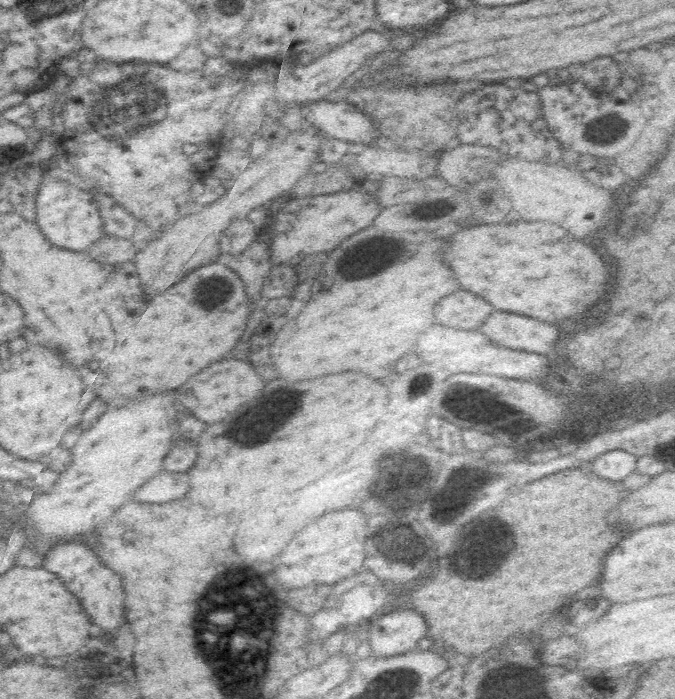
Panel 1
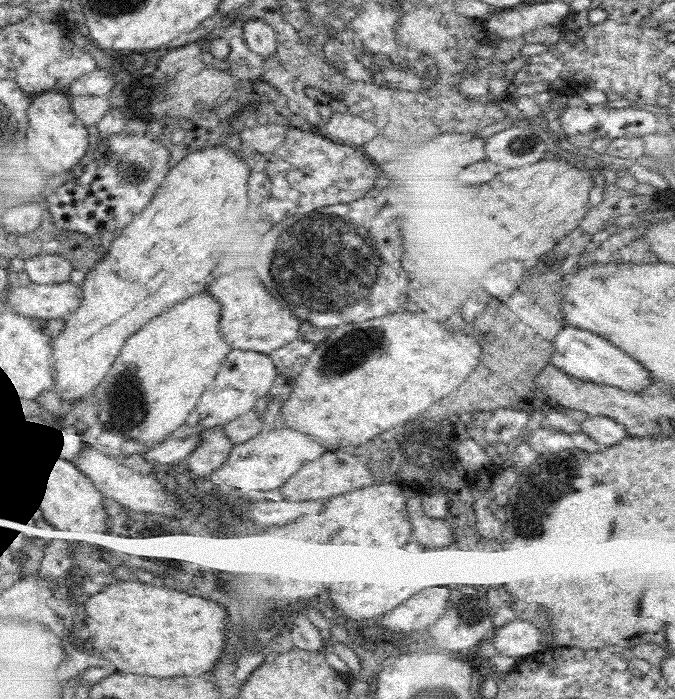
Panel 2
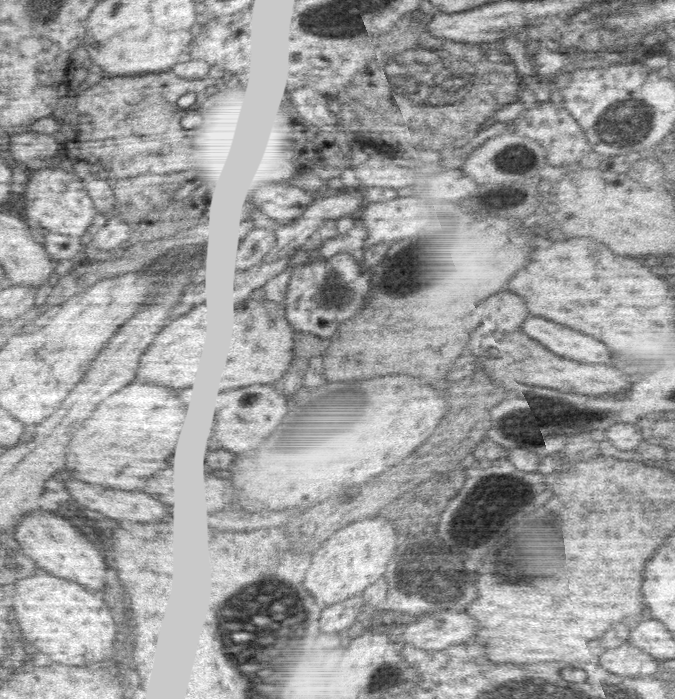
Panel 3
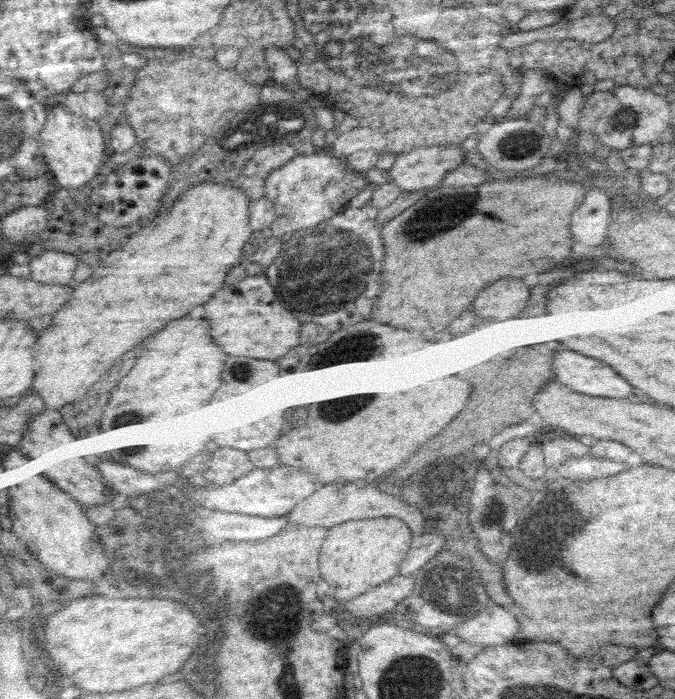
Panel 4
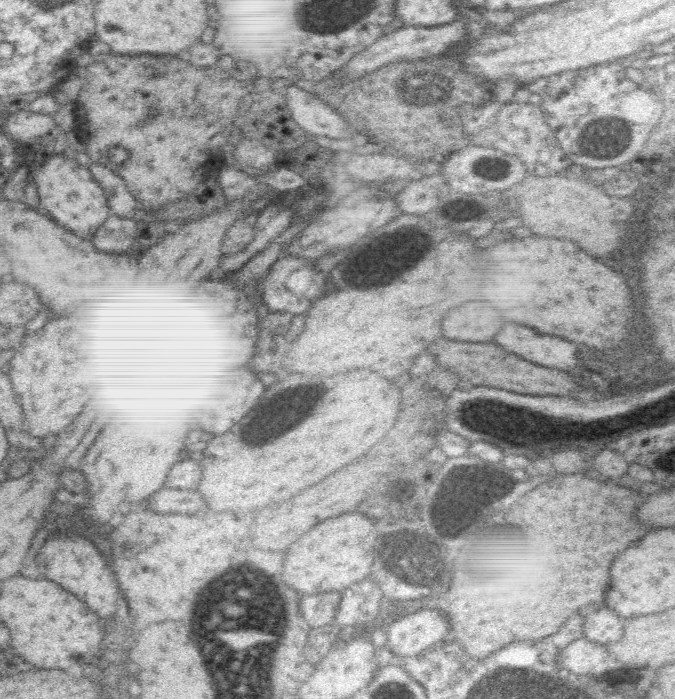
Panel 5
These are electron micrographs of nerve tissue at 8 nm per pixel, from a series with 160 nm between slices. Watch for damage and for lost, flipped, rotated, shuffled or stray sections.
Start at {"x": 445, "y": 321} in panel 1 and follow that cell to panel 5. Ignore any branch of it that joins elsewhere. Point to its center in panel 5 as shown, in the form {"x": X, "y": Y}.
{"x": 478, "y": 321}

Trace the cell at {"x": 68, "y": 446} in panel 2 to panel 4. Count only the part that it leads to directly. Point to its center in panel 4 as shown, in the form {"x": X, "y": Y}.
{"x": 7, "y": 426}

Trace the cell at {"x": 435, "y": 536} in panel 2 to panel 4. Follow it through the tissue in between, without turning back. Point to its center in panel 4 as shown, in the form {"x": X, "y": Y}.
{"x": 336, "y": 503}

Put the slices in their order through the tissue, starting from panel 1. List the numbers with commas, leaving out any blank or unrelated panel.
1, 5, 3, 4, 2

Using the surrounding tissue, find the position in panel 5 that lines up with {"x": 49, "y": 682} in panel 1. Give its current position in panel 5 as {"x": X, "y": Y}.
{"x": 44, "y": 691}

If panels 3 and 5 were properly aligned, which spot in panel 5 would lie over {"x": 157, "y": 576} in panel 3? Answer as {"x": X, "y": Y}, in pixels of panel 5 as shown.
{"x": 171, "y": 573}

